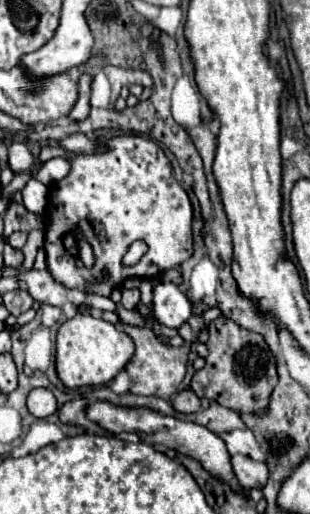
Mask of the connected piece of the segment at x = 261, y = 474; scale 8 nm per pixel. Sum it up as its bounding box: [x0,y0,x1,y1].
[232,455,268,489]

